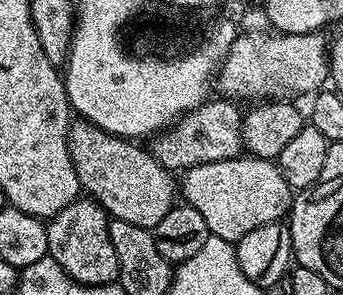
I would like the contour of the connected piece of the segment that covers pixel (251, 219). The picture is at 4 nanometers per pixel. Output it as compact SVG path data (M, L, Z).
M252 155L228 157L184 170L179 177L179 193L184 204L193 205L203 215L210 234L229 243L237 242L247 231L255 231L255 227L280 222L291 208L291 190L280 168L273 161Z

